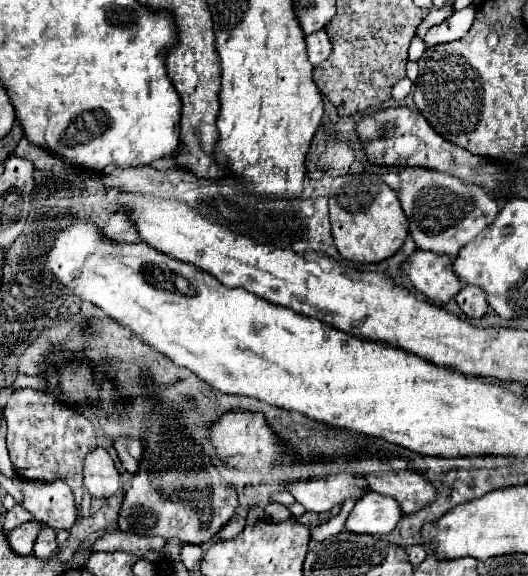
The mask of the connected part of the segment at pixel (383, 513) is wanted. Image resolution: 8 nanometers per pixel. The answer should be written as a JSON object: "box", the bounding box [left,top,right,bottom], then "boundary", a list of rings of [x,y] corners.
{"box":[344,492,402,536],"boundary":[[[366,492],[348,514],[344,528],[354,534],[374,534],[382,536],[394,530],[398,520],[402,518],[400,506],[396,500],[382,496],[378,492]]]}

